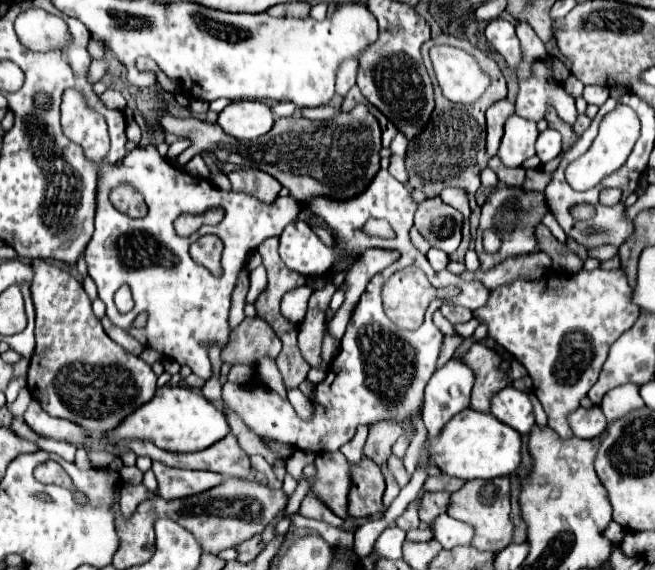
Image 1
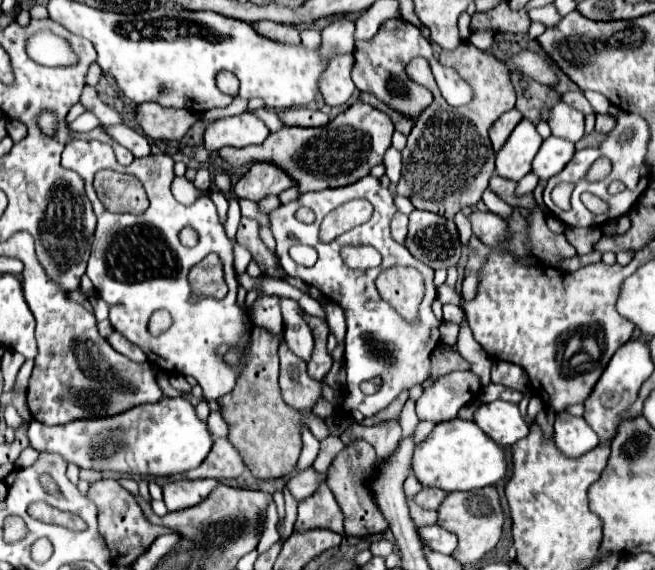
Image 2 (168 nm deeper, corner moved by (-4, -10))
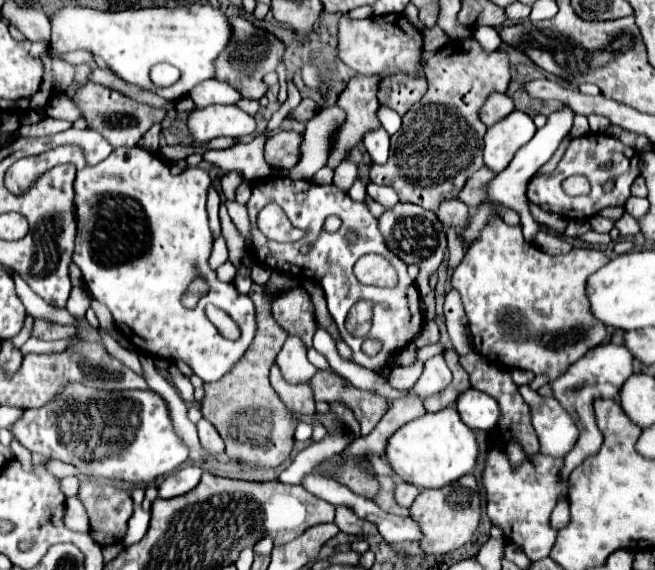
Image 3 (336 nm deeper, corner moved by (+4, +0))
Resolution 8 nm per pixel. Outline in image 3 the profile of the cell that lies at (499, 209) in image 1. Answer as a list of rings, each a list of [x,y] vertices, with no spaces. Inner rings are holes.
[[[451,198],[451,200],[441,202],[437,216],[445,226],[453,224],[459,230],[463,230],[467,226],[467,220],[469,220],[469,208],[463,202],[459,202],[459,198]]]

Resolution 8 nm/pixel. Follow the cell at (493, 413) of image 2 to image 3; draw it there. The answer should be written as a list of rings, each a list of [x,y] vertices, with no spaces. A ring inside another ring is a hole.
[[[475,388],[465,390],[457,398],[457,410],[459,410],[461,420],[473,430],[491,432],[495,424],[499,426],[499,418],[501,418],[499,404],[495,402],[495,398],[483,394]]]

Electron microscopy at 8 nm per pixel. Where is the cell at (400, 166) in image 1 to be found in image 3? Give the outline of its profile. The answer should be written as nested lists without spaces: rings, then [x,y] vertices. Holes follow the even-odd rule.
[[[383,128],[367,134],[363,144],[365,144],[365,148],[367,148],[367,152],[369,152],[369,156],[371,156],[371,160],[375,164],[387,162],[387,156],[389,156],[389,134]]]

